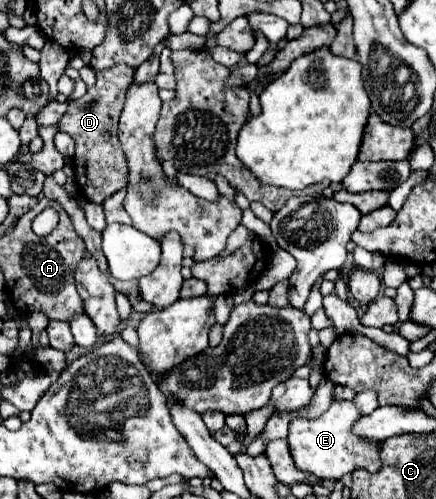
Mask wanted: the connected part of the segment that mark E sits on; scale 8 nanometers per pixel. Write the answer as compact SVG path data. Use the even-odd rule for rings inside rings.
M335 400L329 410L315 418L293 418L289 424L289 448L295 460L295 466L327 480L341 480L345 474L351 474L359 468L367 472L379 472L381 458L379 458L379 440L367 440L353 436L353 426L361 418L361 410L355 402L341 402Z

